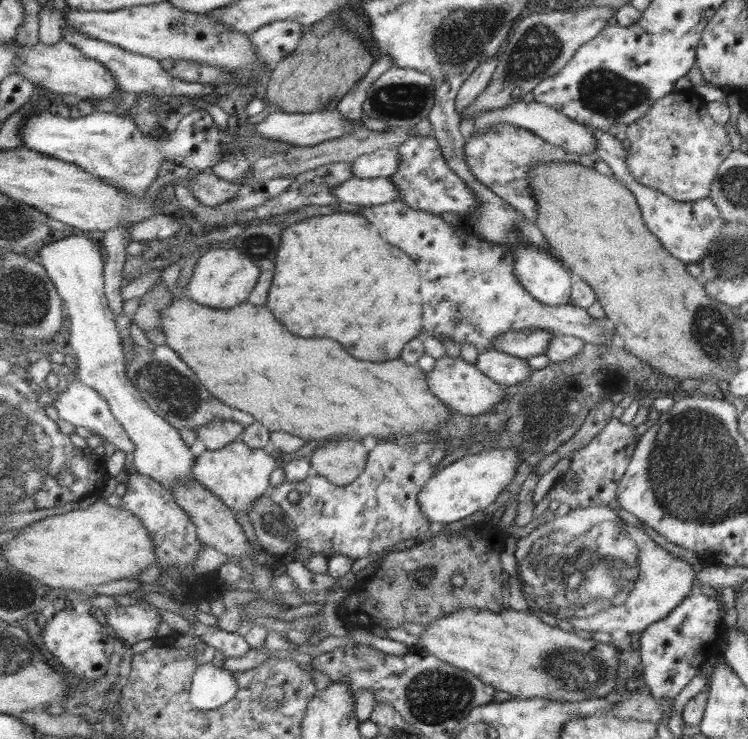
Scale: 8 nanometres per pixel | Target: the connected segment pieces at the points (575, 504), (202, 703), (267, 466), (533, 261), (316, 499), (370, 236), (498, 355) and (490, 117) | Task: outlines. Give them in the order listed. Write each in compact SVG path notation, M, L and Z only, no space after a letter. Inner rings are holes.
M611 417L583 448L571 454L568 459L569 468L545 495L550 501L556 500L561 504L567 504L570 509L607 506L607 502L617 500L619 479L627 469L635 449L634 434L633 425L621 423L618 418Z
M207 663L194 674L190 699L197 710L215 710L231 702L238 690L233 672Z
M239 438L233 441L231 445L225 446L225 449L206 449L197 458L197 466L193 468L193 474L197 481L210 491L213 491L213 494L216 494L229 508L232 508L237 513L243 511L244 513L251 514L256 502L260 501L265 494L267 494L269 478L271 478L273 470L281 466L280 461L281 460L277 458L273 458L271 454L267 454L265 450L249 448L249 446Z
M523 243L516 248L514 258L520 283L539 302L549 306L571 302L571 273L549 251Z
M445 441L441 442L423 442L423 444L399 444L399 442L379 442L377 446L375 446L369 454L369 462L368 466L365 467L363 473L360 474L360 477L357 478L355 482L348 484L347 486L339 486L334 482L331 482L328 478L321 476L319 474L313 473L309 475L304 481L287 481L285 480L277 487L273 487L273 491L270 494L270 497L273 499L275 504L284 508L285 512L289 514L293 522L297 525L295 530L296 538L298 538L298 546L303 546L303 548L308 548L313 552L313 554L322 554L326 558L334 557L335 555L345 555L350 556L351 558L365 558L365 556L371 556L371 554L379 554L382 550L389 549L393 544L397 544L397 542L401 542L401 540L409 540L409 538L417 539L418 536L421 537L422 534L425 534L429 528L431 528L432 520L425 514L425 511L421 508L419 493L421 489L425 488L427 481L430 478L434 477L435 466L447 456L452 448L454 448L456 442L450 441L447 444ZM296 490L300 495L300 502L295 505L295 503L289 502L289 492L293 492Z
M338 212L307 217L284 228L282 236L267 306L293 334L337 338L355 358L371 362L399 359L405 344L420 337L424 331L424 299L417 263L401 247L381 238L378 228L363 214Z
M494 349L480 352L476 366L483 375L491 377L495 383L503 386L524 382L535 372L531 365L527 364L527 360Z
M535 100L528 103L519 101L481 114L474 120L474 133L486 133L491 127L501 124L513 124L529 129L533 131L533 134L540 135L541 138L552 143L553 146L561 147L569 155L593 154L594 152L594 138L587 127L571 121L549 105Z

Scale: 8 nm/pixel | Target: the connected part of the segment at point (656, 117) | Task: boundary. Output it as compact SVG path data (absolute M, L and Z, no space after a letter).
M674 89L669 94L658 98L641 118L622 127L620 136L629 140L625 164L632 178L639 184L658 190L677 202L695 202L707 197L717 167L732 150L725 127L717 124L707 115L706 102L691 89Z

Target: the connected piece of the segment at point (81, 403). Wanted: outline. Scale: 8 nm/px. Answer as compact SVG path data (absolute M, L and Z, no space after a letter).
M79 374L75 375L75 381L69 384L68 389L58 396L54 396L53 406L58 411L59 418L68 421L72 425L84 426L98 436L112 443L116 449L129 454L135 454L136 446L132 438L128 435L125 427L118 421L118 418L112 413L109 402L97 393L95 389L87 387Z

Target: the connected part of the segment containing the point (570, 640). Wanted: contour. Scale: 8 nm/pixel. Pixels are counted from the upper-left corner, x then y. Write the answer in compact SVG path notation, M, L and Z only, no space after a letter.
M469 608L444 613L419 635L420 648L425 648L437 658L477 675L483 682L507 692L516 698L544 698L567 702L581 702L594 696L620 700L614 692L616 685L617 650L608 643L583 639L575 633L563 631L557 626L545 624L537 614L529 611L507 609L503 612Z

